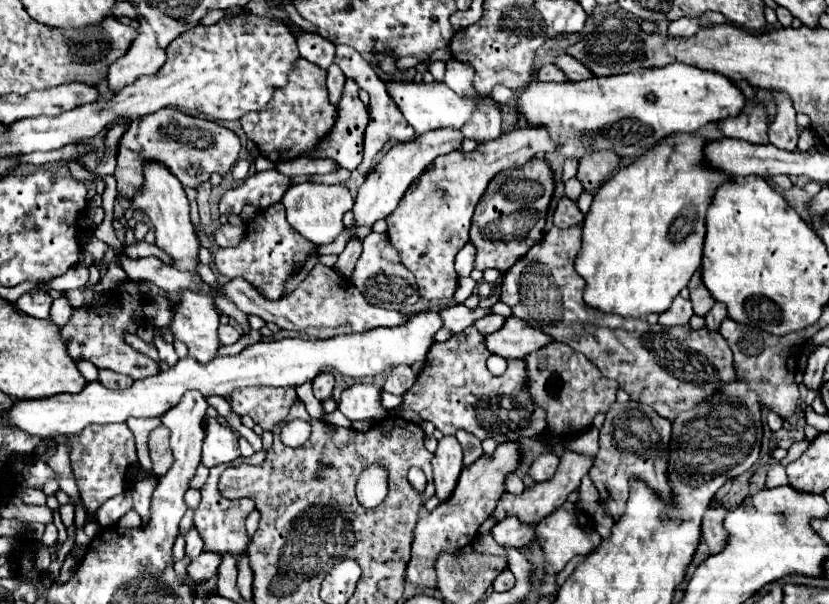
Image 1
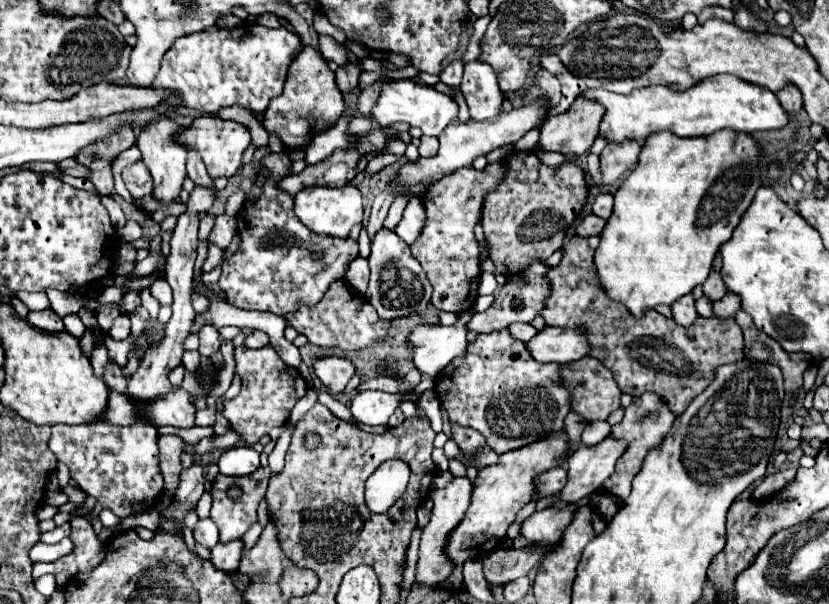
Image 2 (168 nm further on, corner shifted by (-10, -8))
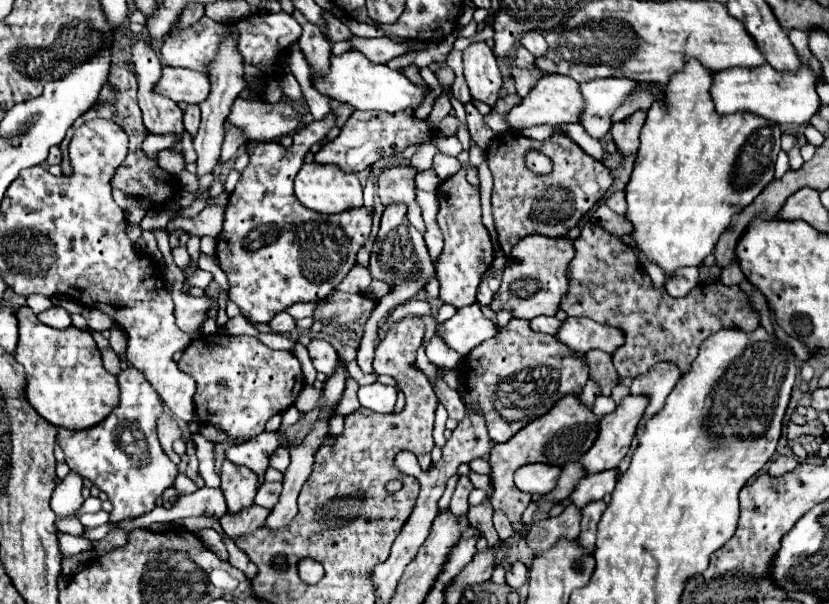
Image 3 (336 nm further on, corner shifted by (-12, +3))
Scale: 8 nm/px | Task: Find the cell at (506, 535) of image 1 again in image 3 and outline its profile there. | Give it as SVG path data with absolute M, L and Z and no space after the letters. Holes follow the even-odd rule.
M618 469L586 475L584 481L580 481L580 485L576 487L576 493L572 493L570 499L582 509L590 501L602 499L606 493L612 493L614 485L616 485L616 477L618 477Z

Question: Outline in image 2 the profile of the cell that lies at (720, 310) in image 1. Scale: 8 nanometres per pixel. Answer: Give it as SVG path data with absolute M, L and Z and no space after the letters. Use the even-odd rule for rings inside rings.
M726 294L722 300L718 300L718 302L714 304L714 314L716 314L718 318L732 318L738 308L740 308L738 296Z

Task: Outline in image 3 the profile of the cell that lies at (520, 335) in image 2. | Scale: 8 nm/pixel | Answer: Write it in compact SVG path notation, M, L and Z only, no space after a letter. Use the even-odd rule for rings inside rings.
M542 315L542 317L534 317L534 319L530 321L530 325L532 325L532 331L554 335L554 333L560 331L562 321L556 319L556 317L544 317L544 315Z

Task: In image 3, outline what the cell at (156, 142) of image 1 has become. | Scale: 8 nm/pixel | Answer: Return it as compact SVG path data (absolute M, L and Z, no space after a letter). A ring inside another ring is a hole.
M238 97L232 105L230 123L240 127L250 141L270 141L290 135L300 127L300 113L292 103L268 103L260 99Z

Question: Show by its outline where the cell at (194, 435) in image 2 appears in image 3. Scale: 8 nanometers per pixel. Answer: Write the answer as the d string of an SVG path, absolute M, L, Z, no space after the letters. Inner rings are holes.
M194 435L196 455L200 459L200 475L208 487L220 487L220 477L214 471L214 443L204 435Z

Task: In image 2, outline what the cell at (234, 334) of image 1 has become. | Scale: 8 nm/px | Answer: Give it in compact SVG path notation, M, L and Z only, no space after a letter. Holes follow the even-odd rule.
M258 330L250 332L250 334L246 336L246 340L244 340L244 346L246 346L246 348L262 348L262 346L266 346L266 344L268 344L268 336L262 334L262 332L258 332Z

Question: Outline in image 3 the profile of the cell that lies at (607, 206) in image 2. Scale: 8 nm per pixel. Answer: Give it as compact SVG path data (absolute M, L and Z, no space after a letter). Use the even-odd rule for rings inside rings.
M616 191L616 193L606 201L606 205L608 205L612 211L616 211L618 215L624 215L624 213L626 213L626 197L624 197L624 191Z

